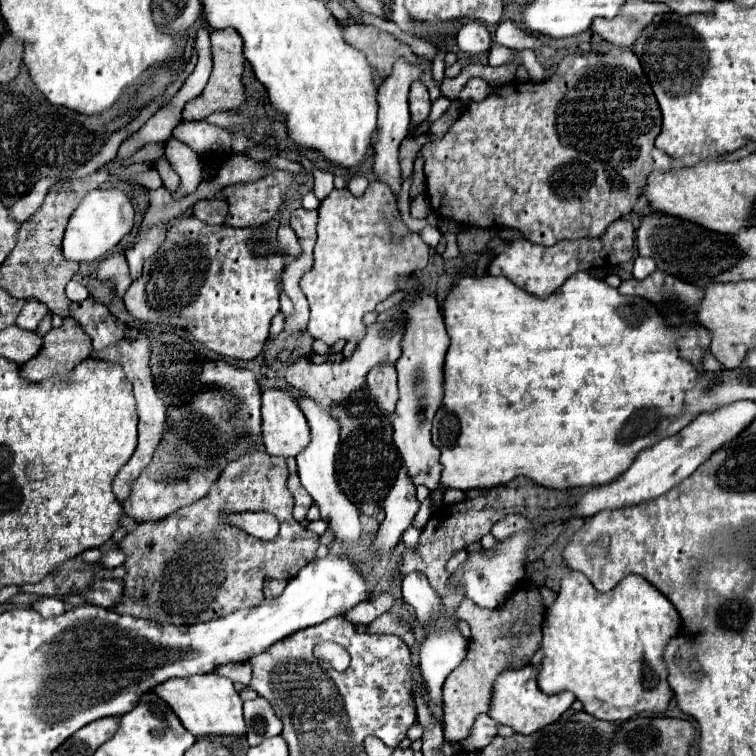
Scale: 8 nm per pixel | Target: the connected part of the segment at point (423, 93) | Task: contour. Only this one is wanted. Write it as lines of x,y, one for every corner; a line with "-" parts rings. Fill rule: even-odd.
416,80
412,82
410,86
410,94
408,94
408,102
410,102
410,114
412,114
412,126
418,126
420,122
424,122
430,114
430,96
428,96
428,90
426,86

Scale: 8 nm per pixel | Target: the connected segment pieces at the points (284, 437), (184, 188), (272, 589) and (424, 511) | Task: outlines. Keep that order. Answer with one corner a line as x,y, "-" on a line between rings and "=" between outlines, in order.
276,388
262,392
262,444
270,456
280,458
296,458
310,444
310,426
288,392
=
170,138
166,142
166,150
168,150
168,162
172,164
174,170
178,170
180,176
180,188
172,194
172,198
180,200
188,194
194,194
202,182
202,162
198,154
176,138
=
266,580
266,584
264,584
264,596
266,598
276,598
276,596
282,594
284,586
286,586
286,582
282,582
282,580
=
428,497
426,500
421,502
420,509
412,521
413,526
419,526
420,528
423,528
427,524
432,514
430,511
431,508
429,509
429,506
431,504
430,500
430,497

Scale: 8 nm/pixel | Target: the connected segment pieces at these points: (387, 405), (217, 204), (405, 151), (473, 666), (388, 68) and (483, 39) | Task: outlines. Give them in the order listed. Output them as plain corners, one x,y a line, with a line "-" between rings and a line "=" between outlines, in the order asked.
376,366
368,374
368,390
372,400
380,406
384,414
392,414
398,402
398,388
396,388
396,370
394,366
=
204,198
204,200
198,200
192,206
192,210
194,210
196,218
200,218
208,224
222,224
226,214
228,214
228,204
224,200
218,200
218,198
214,198
214,200
=
426,132
426,134
418,134
418,136
408,136
402,142
402,146
400,146
400,166
402,166
402,176
404,178
412,174
412,164
416,160
416,154
430,140
432,140
432,136
=
528,586
514,592
502,606
486,610
478,608
474,602
464,600
458,606
456,618
466,620
472,628
472,638
468,644
468,654
462,664
452,670
444,682
442,708
444,708
444,740
462,742
476,720
478,714
490,710
492,688
500,672
506,668
520,668
530,662
534,652
542,642
542,620
544,620
544,600
538,586
=
364,24
344,26
344,38
354,48
364,52
364,56
368,58
368,64
382,78
390,76
394,62
400,60
400,58
406,58
412,64
418,60
408,44
402,44
392,34
380,32
374,26
364,26
=
466,22
456,34
458,48
468,54
482,54
490,50
492,38
482,22

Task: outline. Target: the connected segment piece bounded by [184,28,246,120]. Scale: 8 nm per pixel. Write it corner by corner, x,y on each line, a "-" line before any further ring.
226,28
226,30
214,30
210,34
212,42
212,58
214,58
214,68
210,74
210,80
204,88
204,92
196,98
190,100
184,108
184,120
206,120
212,112
218,110
238,110
242,104
246,104
244,96
244,84
242,84
242,74
244,74
244,42
236,34
236,30

